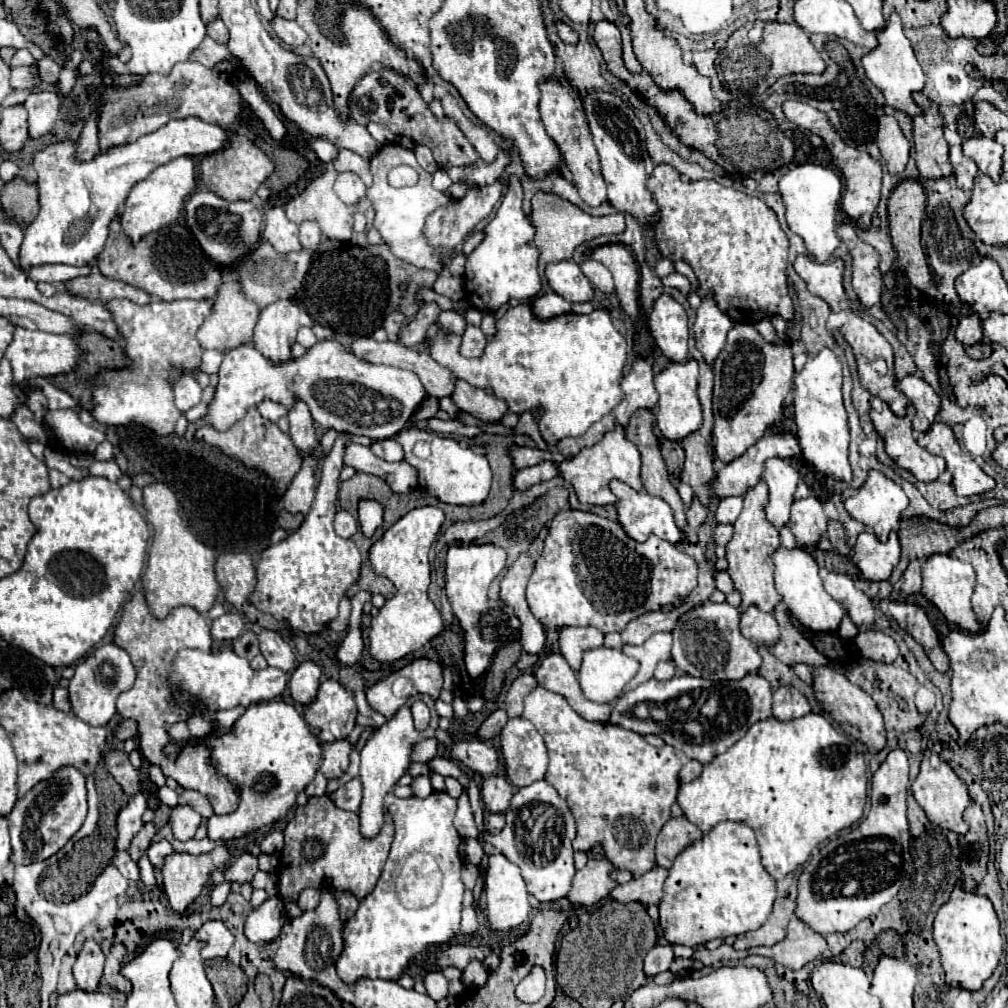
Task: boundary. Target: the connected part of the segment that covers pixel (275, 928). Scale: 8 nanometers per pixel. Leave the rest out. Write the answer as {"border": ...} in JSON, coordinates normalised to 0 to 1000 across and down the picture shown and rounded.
{"border":[[[265,892],[257,902],[249,904],[243,918],[243,928],[247,934],[263,936],[273,934],[279,926],[279,920],[285,914],[285,904],[279,892]]]}

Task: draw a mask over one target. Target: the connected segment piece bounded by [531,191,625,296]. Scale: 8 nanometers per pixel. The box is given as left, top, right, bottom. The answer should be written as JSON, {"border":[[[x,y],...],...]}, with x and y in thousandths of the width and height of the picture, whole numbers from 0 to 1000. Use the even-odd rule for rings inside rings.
{"border":[[[531,191],[527,197],[527,221],[531,225],[531,237],[529,243],[535,247],[534,269],[537,274],[538,286],[535,294],[549,290],[541,275],[541,265],[544,261],[553,261],[553,259],[561,259],[566,257],[566,253],[572,243],[586,239],[600,233],[600,231],[616,231],[620,229],[620,215],[618,211],[610,211],[610,213],[600,213],[600,215],[588,215],[580,209],[576,209],[574,205],[570,205],[568,201],[547,193],[547,191]]]}

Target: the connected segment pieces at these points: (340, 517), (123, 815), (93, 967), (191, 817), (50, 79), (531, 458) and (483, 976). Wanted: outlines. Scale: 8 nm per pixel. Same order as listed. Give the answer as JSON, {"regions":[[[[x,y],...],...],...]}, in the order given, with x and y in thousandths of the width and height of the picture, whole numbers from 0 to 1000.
{"regions":[[[[336,505],[334,511],[332,511],[332,529],[334,529],[336,533],[346,535],[352,527],[354,527],[354,517],[352,517],[344,507]]],[[[136,787],[128,793],[128,797],[116,809],[116,842],[128,842],[130,832],[142,820],[140,809],[146,803],[146,795],[142,787]]],[[[86,932],[82,936],[82,941],[76,947],[76,955],[72,959],[72,967],[76,973],[76,979],[82,983],[94,983],[102,965],[104,947],[94,932]]],[[[188,799],[174,801],[172,807],[170,807],[170,813],[168,813],[168,818],[172,822],[172,828],[178,834],[189,832],[193,828],[193,824],[195,824],[197,816],[199,816],[199,809],[193,807]]],[[[45,55],[41,61],[39,61],[39,74],[41,74],[41,80],[43,82],[55,82],[57,80],[57,74],[61,70],[61,63],[57,63],[55,59],[51,59],[49,55]]],[[[505,441],[505,451],[509,455],[509,461],[513,465],[521,465],[527,461],[533,461],[537,457],[549,457],[549,459],[557,459],[561,453],[553,447],[537,447],[537,445],[529,445],[529,443],[515,443],[515,441]]],[[[469,951],[469,953],[463,957],[463,961],[459,963],[459,975],[461,975],[465,981],[475,981],[475,979],[479,979],[479,977],[483,975],[483,971],[485,971],[485,965],[479,961],[477,953],[473,953],[473,951]]]]}

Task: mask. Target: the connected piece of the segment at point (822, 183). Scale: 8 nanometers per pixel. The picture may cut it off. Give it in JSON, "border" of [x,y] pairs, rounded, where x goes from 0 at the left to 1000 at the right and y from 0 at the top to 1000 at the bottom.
{"border":[[[799,162],[799,164],[785,166],[773,178],[771,184],[773,184],[773,193],[777,197],[777,203],[779,203],[779,217],[781,217],[783,227],[799,239],[799,245],[809,259],[818,261],[834,241],[834,237],[828,231],[830,227],[828,211],[832,207],[832,197],[834,197],[834,180],[830,172],[822,166]]]}

